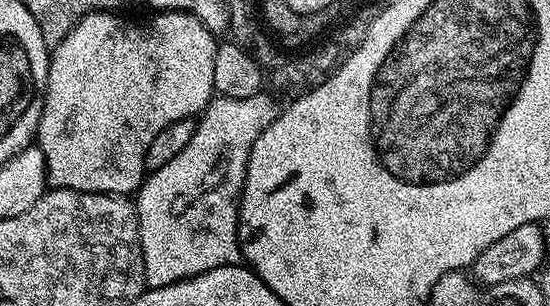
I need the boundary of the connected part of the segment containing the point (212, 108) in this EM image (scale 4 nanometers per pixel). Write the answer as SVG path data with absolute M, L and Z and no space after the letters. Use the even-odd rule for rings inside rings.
M260 91L252 98L244 98L243 100L211 99L209 106L197 117L194 133L188 142L188 146L184 146L184 150L180 150L180 154L176 154L176 158L172 158L172 162L167 162L164 166L153 169L143 179L142 187L136 193L136 207L138 210L140 242L144 254L144 274L146 275L147 288L169 286L172 282L180 282L184 278L192 278L196 274L204 272L215 272L220 266L236 264L242 260L242 247L238 244L238 202L242 198L242 187L246 181L248 158L252 154L252 146L256 146L256 138L260 138L260 134L264 130L268 130L268 126L272 126L272 122L278 117L280 111L280 104L277 104L279 101L273 95L270 95L271 97L266 95L265 91Z

